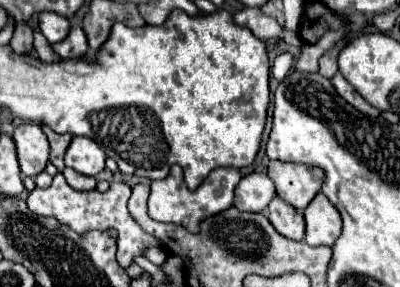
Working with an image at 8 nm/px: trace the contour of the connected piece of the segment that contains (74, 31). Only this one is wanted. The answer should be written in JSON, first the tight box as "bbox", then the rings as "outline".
{"bbox":[52,24,88,60],"outline":[[[74,24],[70,28],[70,34],[66,40],[52,44],[52,48],[64,58],[64,60],[78,60],[80,56],[84,56],[88,52],[88,42],[86,42],[86,34],[82,30],[82,26]]]}

